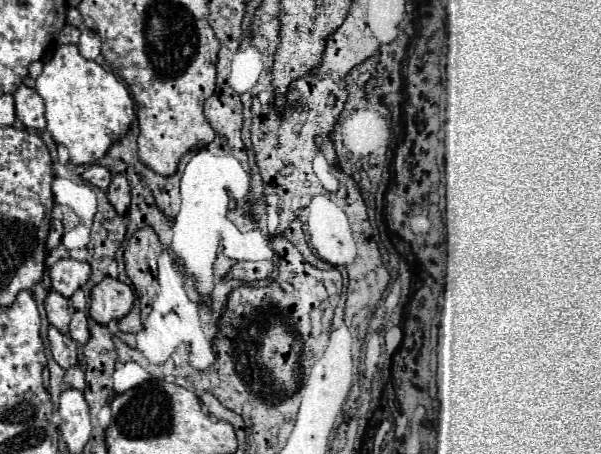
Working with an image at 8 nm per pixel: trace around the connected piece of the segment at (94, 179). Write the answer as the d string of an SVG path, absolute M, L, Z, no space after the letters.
M92 164L90 168L86 168L86 170L82 172L82 178L84 178L86 182L90 182L90 184L94 184L94 186L98 186L100 190L106 192L106 188L108 188L108 184L110 184L110 170L104 168L104 166L100 166L100 164Z

